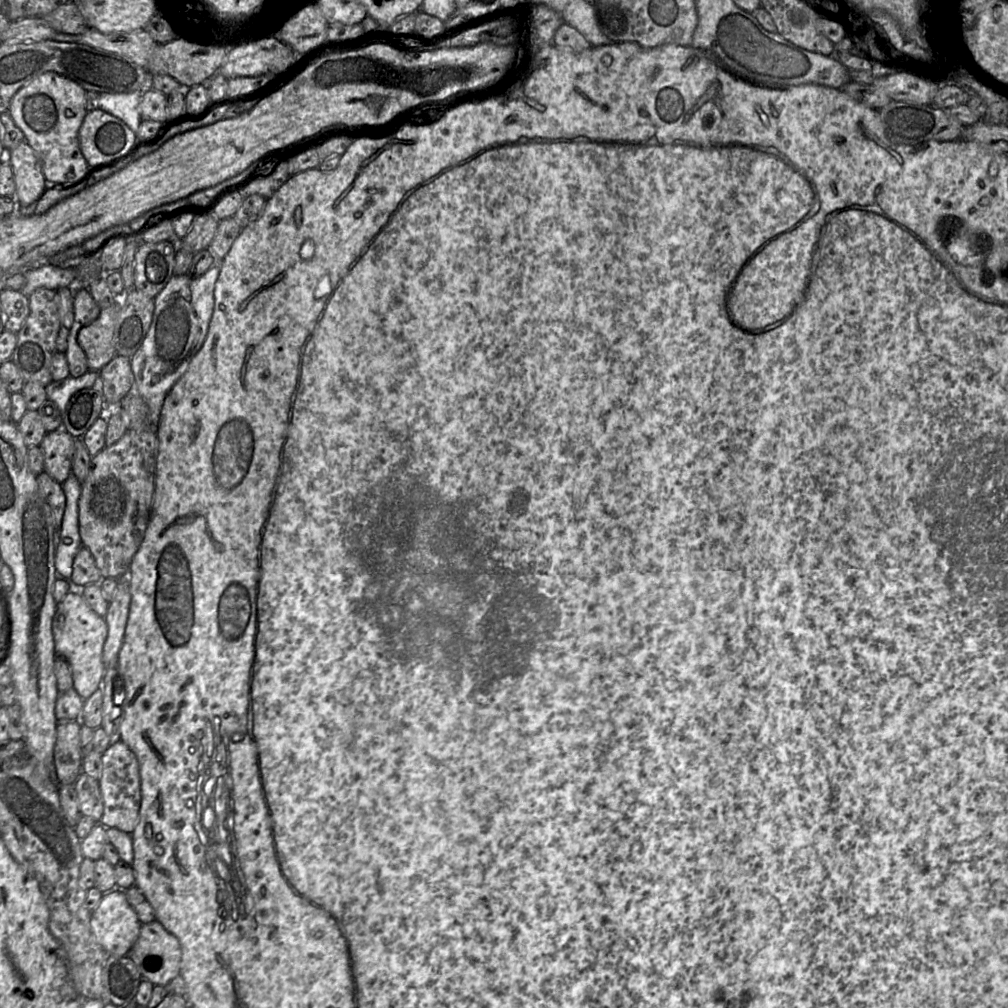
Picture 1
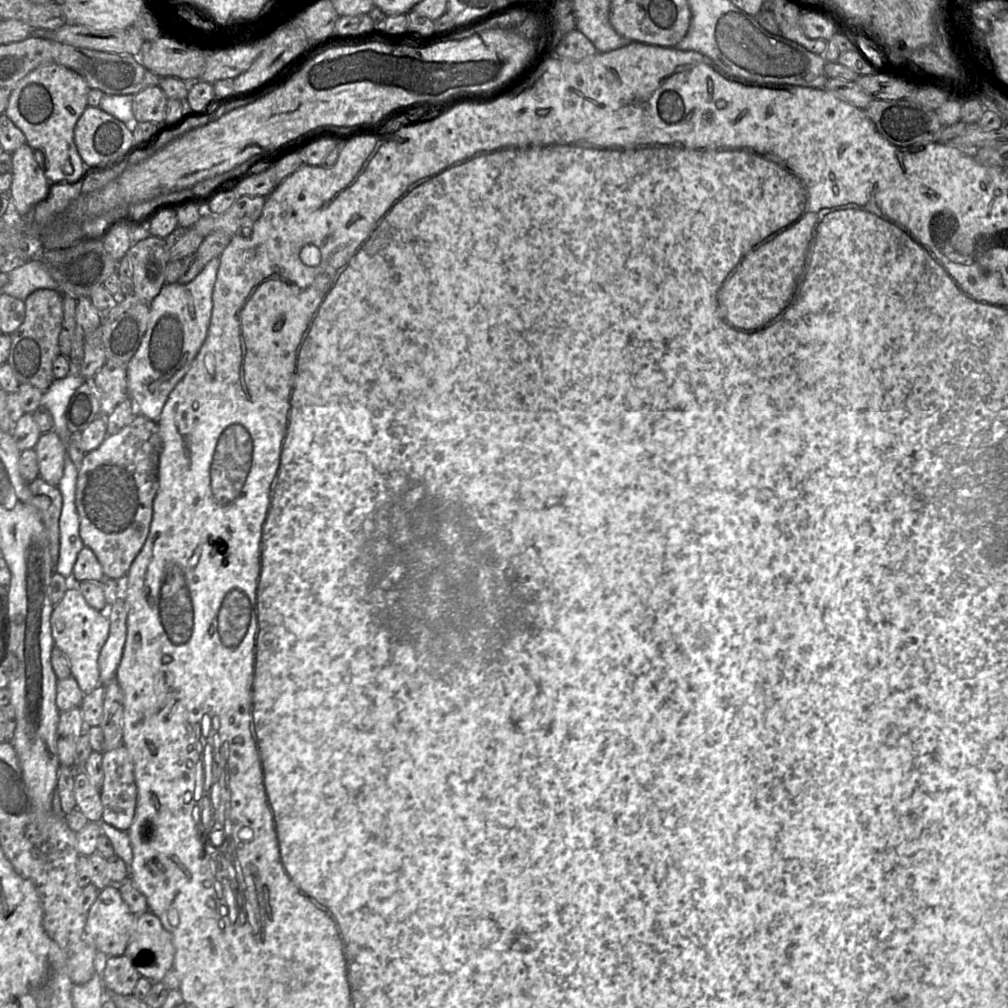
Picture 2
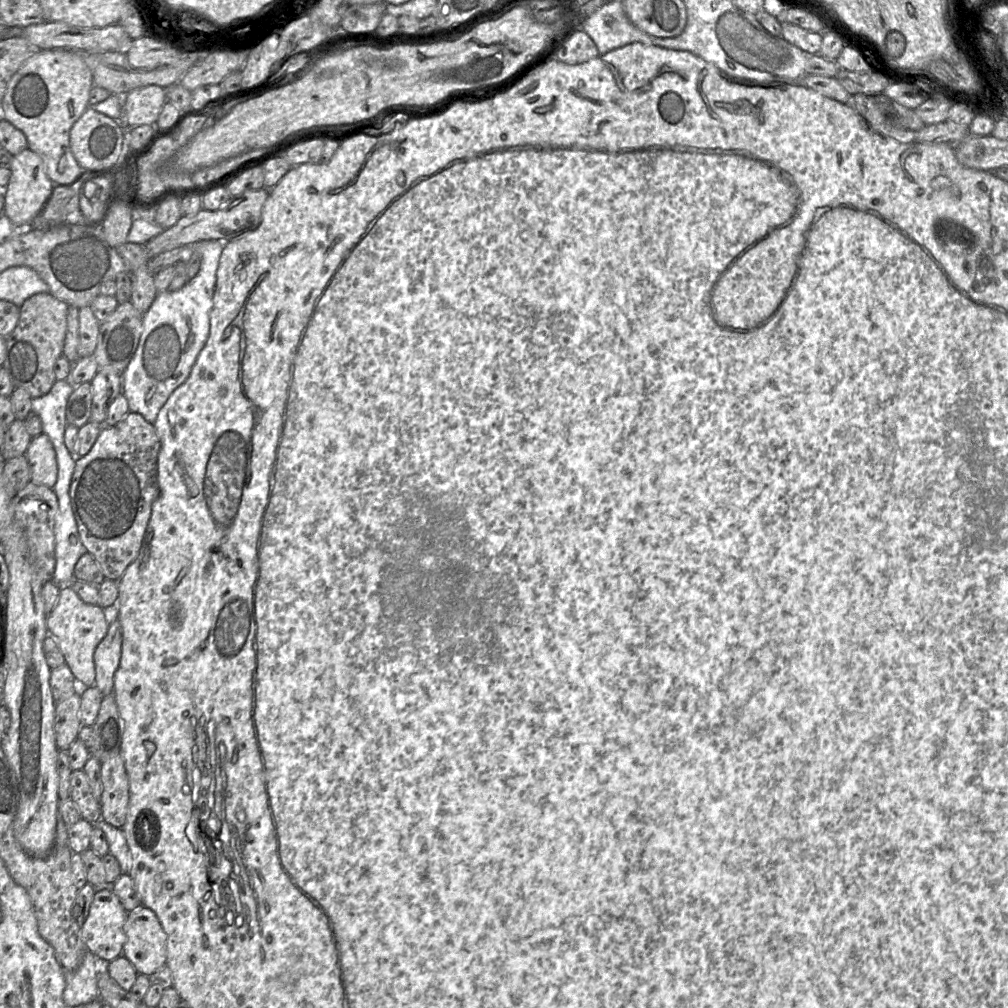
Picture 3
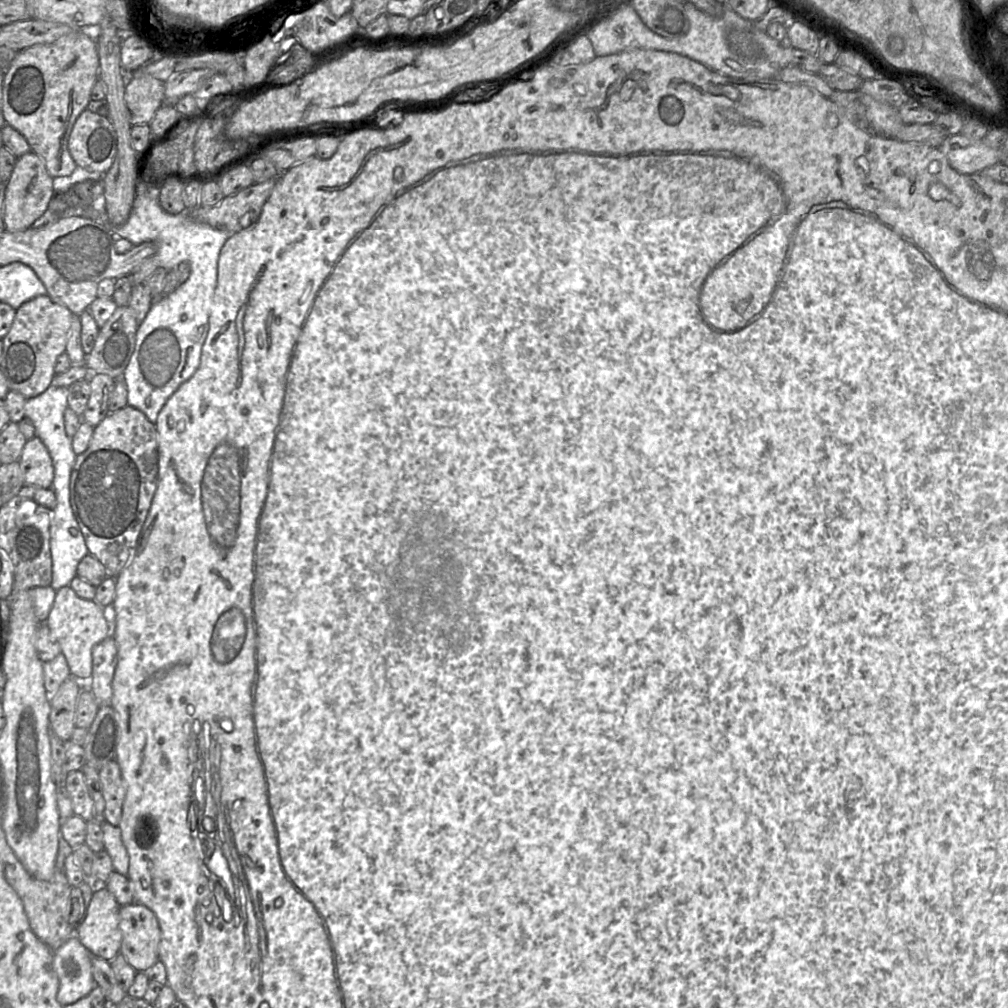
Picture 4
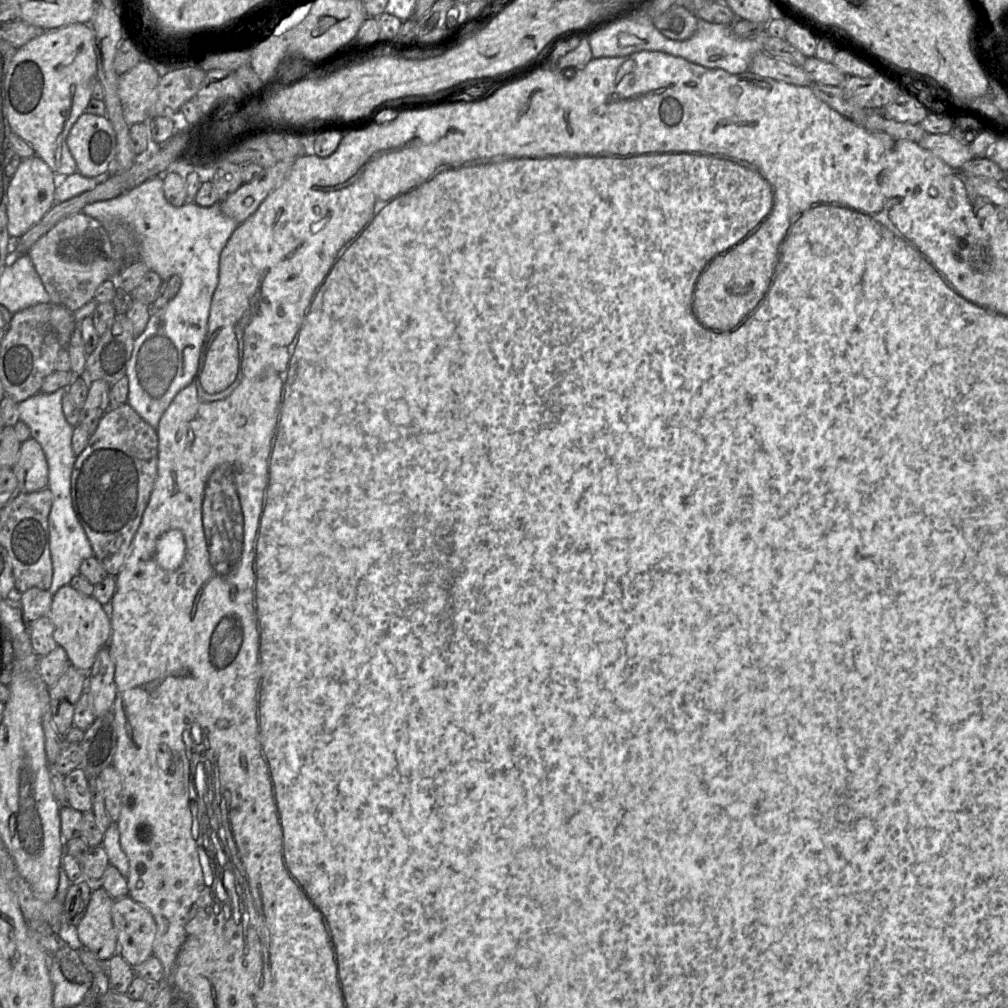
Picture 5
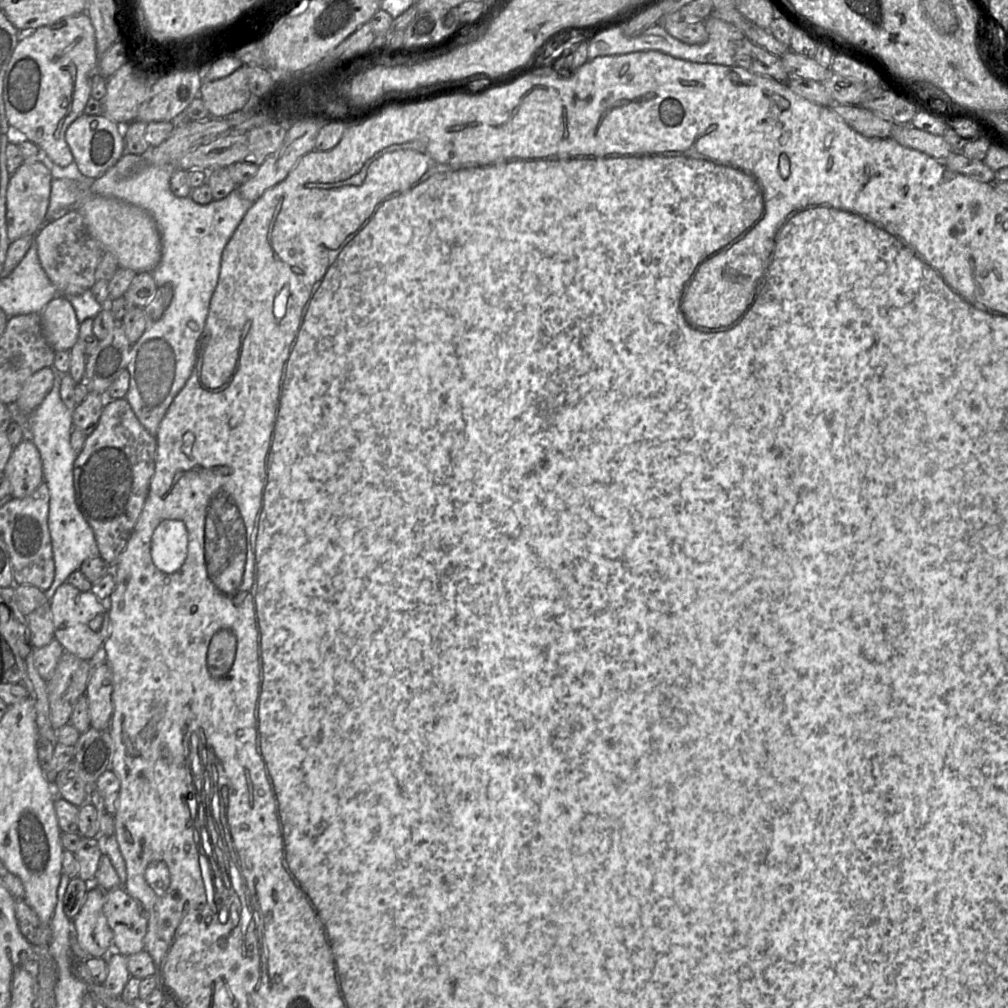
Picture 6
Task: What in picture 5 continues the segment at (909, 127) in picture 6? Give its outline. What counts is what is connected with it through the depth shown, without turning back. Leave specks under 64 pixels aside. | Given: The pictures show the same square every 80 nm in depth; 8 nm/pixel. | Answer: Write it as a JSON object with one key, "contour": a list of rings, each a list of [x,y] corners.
{"contour":[[[926,133],[918,144],[930,150],[954,169],[961,169],[966,162],[973,158],[969,145],[964,145],[951,136],[950,133]]]}

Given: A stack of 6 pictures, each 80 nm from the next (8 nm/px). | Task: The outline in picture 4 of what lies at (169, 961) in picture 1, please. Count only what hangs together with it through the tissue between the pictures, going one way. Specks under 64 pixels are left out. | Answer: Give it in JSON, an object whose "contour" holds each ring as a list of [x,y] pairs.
{"contour":[[[141,903],[120,906],[120,953],[137,971],[143,972],[159,960],[161,930],[155,914]]]}

